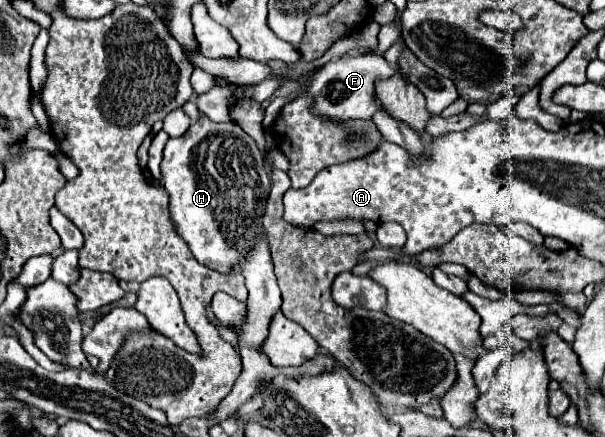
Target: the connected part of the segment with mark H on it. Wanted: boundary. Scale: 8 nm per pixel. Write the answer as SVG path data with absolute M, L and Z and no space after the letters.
M201 116L189 126L185 136L169 138L169 142L165 144L161 174L163 188L170 195L170 218L177 232L189 244L197 262L217 272L239 270L241 260L255 246L255 238L261 232L263 214L271 190L271 178L265 170L263 154L261 150L257 150L255 140L249 134L245 134L237 124L213 122Z

